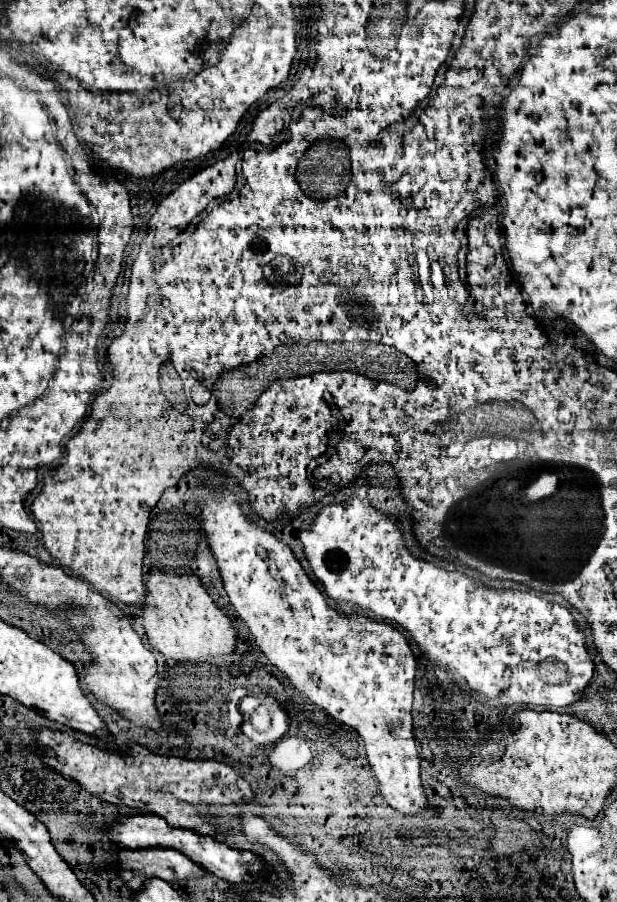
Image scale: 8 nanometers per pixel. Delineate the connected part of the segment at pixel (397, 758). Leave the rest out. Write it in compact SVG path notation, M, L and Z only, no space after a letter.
M197 486L197 496L201 496L201 520L207 532L209 546L219 564L225 592L239 618L251 630L255 644L277 666L291 684L305 694L313 704L321 706L337 722L343 722L358 731L367 748L367 760L379 782L381 796L399 814L415 816L429 806L425 790L419 778L419 756L411 726L411 704L415 686L415 656L407 638L387 622L371 620L365 614L343 614L333 610L319 588L305 574L289 546L279 538L257 528L249 522L229 492L213 494L205 486Z

